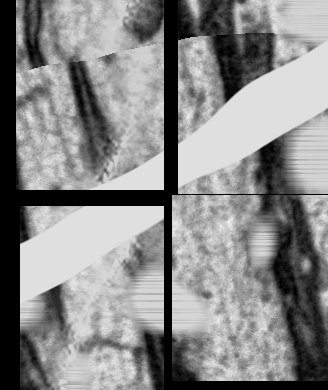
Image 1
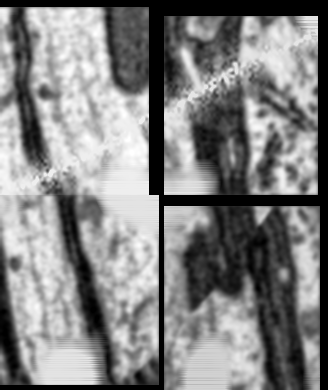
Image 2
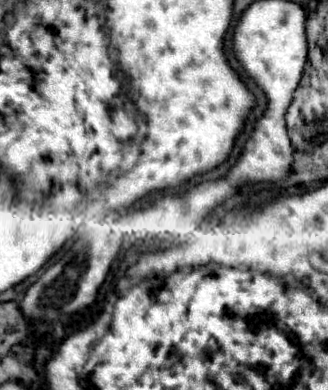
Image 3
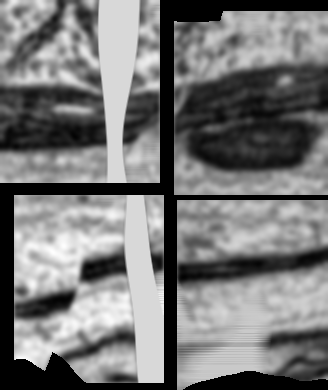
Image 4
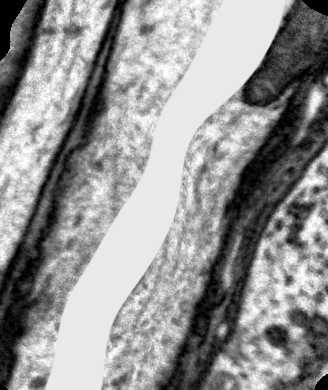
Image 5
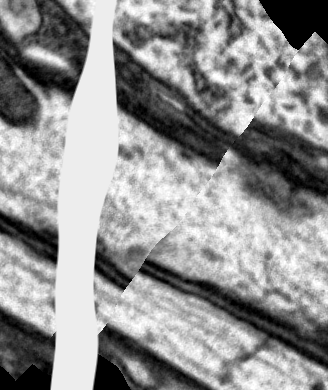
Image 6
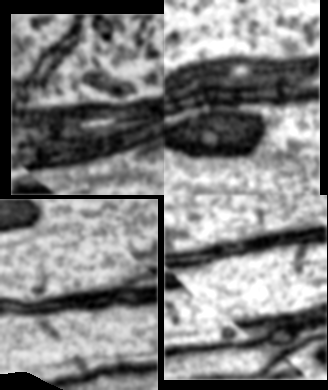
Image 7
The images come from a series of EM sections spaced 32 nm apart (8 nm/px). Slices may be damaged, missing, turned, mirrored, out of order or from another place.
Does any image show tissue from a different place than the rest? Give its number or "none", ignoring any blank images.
3

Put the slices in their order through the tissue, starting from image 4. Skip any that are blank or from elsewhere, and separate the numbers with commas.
4, 7, 2, 6, 1, 5

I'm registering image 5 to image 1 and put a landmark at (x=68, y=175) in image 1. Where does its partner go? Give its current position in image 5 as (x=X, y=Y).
(x=51, y=118)

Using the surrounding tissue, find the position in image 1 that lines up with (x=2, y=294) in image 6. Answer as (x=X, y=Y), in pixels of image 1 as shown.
(x=30, y=150)

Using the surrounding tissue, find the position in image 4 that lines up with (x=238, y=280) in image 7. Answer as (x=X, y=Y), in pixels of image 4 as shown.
(x=282, y=295)

